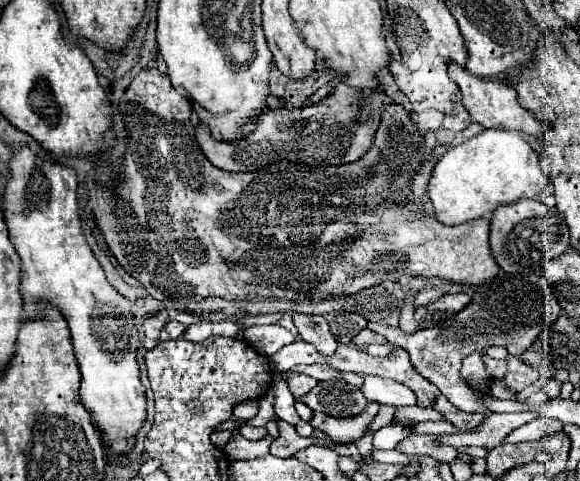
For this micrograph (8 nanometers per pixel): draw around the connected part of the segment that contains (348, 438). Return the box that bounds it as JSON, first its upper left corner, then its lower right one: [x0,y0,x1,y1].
[309,403,379,445]

